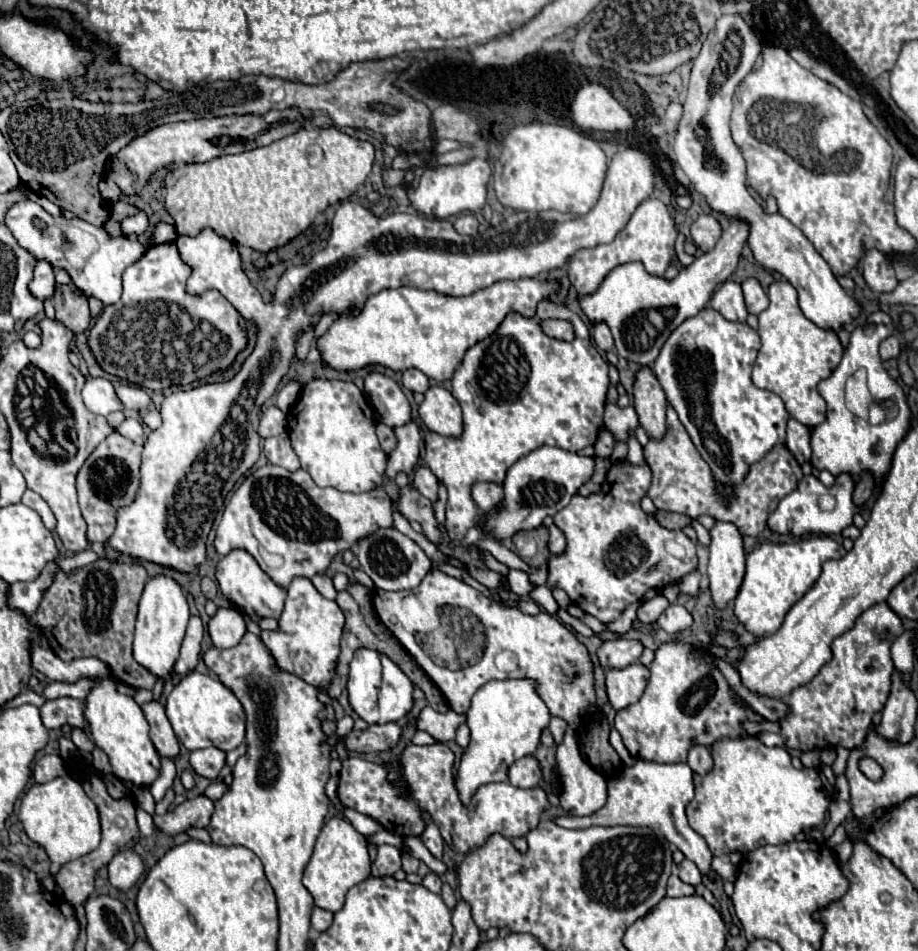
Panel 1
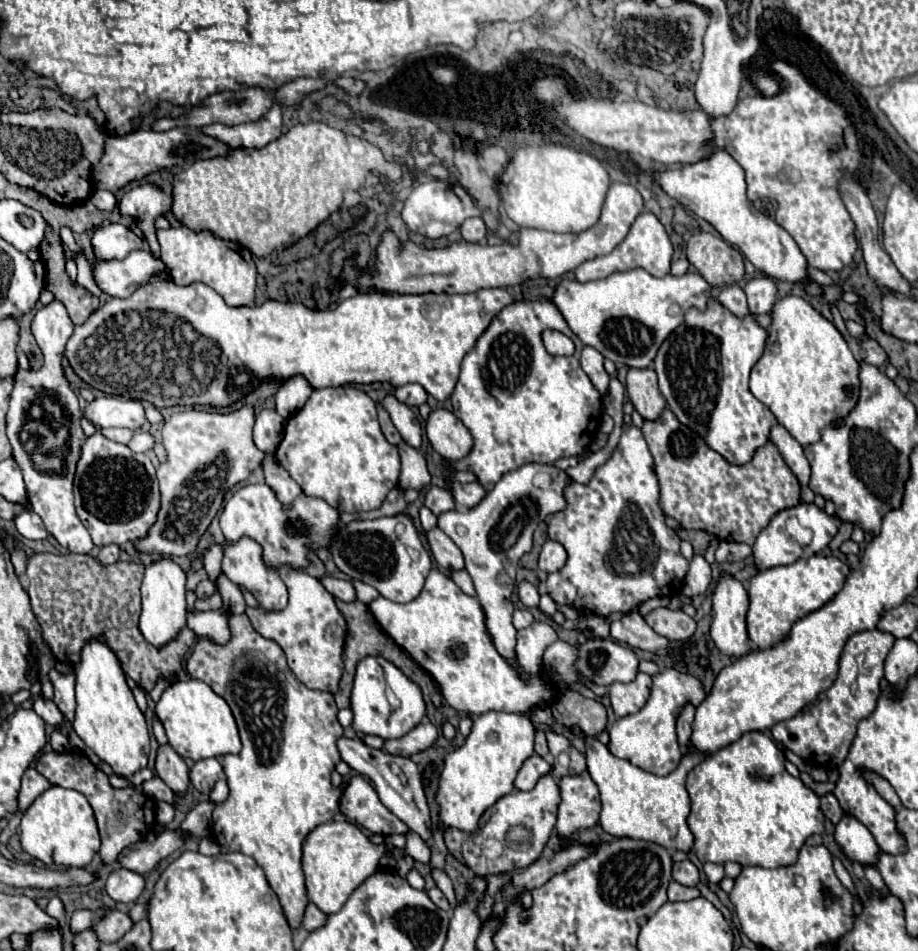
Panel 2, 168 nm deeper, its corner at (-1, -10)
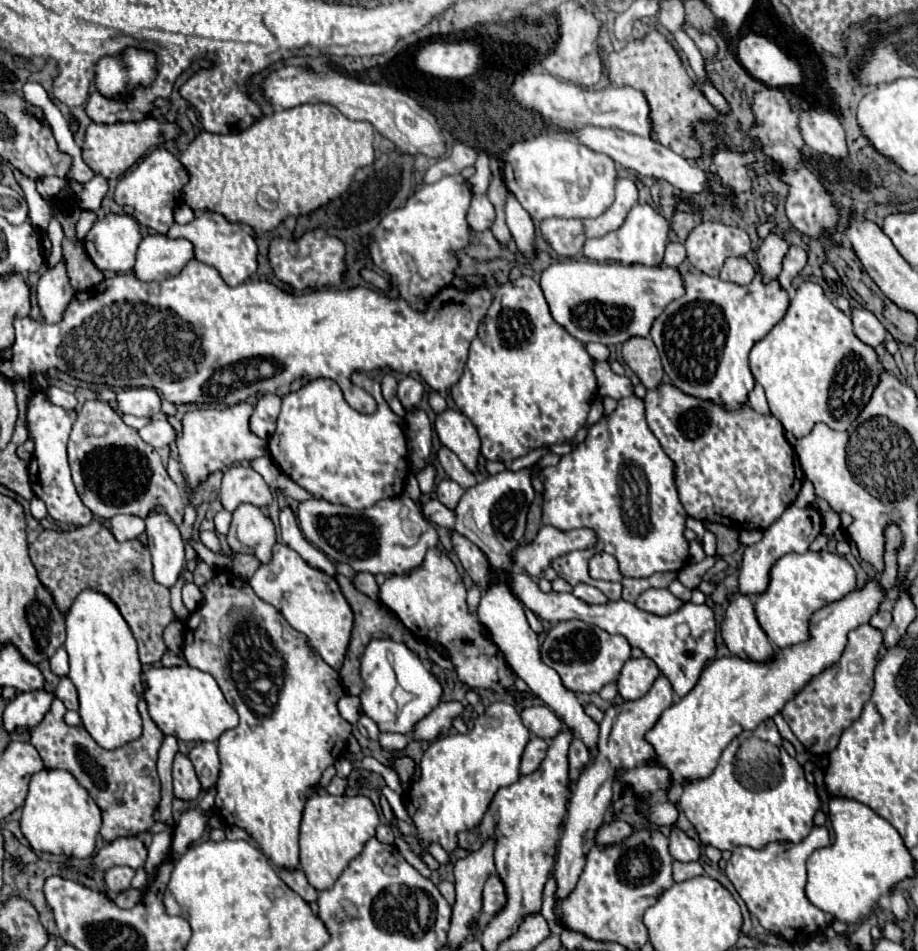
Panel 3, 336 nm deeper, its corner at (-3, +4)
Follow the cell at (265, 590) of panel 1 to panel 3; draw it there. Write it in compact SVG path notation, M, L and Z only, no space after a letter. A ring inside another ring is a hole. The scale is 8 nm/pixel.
M240 504L232 512L232 526L228 532L232 552L254 554L262 564L270 562L272 546L276 544L274 522L266 512L254 504Z

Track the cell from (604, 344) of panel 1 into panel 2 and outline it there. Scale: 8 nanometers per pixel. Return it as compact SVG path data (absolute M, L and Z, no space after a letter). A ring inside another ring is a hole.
M584 346L580 364L582 364L584 372L588 374L588 378L592 380L592 384L600 390L600 394L606 394L610 376L608 376L606 370L604 370L604 356L602 356L596 348L592 348L592 346Z

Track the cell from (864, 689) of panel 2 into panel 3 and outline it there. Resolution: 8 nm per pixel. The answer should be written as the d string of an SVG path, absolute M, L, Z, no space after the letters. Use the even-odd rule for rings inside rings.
M868 624L852 630L848 634L848 644L840 660L828 666L824 672L814 676L792 700L782 708L784 720L792 728L794 736L804 744L810 754L826 756L830 754L840 740L840 734L860 716L864 702L872 694L872 672L878 658L878 648L882 646L882 634Z

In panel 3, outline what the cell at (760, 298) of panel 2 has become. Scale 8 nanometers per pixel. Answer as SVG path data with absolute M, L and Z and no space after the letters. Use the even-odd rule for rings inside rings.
M772 232L762 240L758 248L758 264L760 264L760 274L764 276L766 282L778 278L786 252L788 252L788 242L780 234Z

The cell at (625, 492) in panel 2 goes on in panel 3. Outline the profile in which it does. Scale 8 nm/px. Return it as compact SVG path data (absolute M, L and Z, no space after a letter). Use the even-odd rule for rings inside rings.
M638 396L620 398L618 406L612 414L602 416L596 424L588 428L588 436L582 444L578 444L570 454L560 456L560 462L556 466L548 466L540 470L540 480L544 484L544 502L542 502L542 522L548 526L554 526L562 532L568 532L570 528L594 528L600 542L592 550L580 550L580 552L568 552L552 562L552 568L560 578L564 578L568 584L576 586L580 582L596 586L608 600L620 598L622 584L616 582L604 582L594 580L588 574L588 560L596 550L612 554L618 564L620 572L626 578L648 578L656 572L666 570L680 570L690 562L690 550L688 540L684 538L686 530L686 518L678 488L676 488L676 466L668 458L668 454L662 450L658 438L652 434L652 430L646 424L644 416L644 402Z

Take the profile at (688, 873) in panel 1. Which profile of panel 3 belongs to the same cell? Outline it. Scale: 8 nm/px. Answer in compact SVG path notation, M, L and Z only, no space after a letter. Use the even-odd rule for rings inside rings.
M672 826L670 854L672 854L672 858L676 858L680 862L692 862L692 860L698 860L700 846L692 838L688 838L678 826Z

